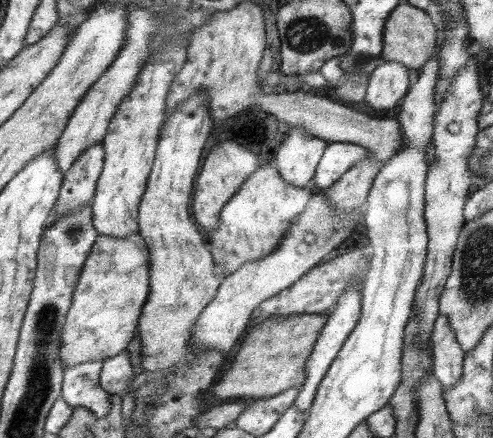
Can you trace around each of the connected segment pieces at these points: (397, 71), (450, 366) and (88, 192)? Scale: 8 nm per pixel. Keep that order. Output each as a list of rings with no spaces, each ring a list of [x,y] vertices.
[[[399,62],[377,66],[370,74],[365,101],[374,110],[390,110],[400,104],[408,92],[410,78],[408,68]]]
[[[439,314],[432,331],[433,375],[446,389],[456,386],[463,377],[463,358],[465,354],[456,340],[450,319]]]
[[[101,142],[88,149],[75,162],[65,178],[61,197],[55,210],[52,211],[52,217],[48,219],[46,229],[44,229],[44,238],[46,238],[46,232],[52,230],[52,226],[60,222],[60,218],[82,212],[86,210],[86,207],[93,206],[99,180],[107,162],[107,154],[108,151]]]

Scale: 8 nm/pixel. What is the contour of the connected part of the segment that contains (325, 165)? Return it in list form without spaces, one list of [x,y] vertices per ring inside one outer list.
[[[330,142],[324,149],[315,170],[314,182],[320,189],[328,190],[334,182],[359,164],[369,154],[363,146],[348,142]]]

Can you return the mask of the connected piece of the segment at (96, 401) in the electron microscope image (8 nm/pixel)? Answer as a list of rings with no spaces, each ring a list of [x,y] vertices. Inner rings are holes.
[[[108,358],[103,360],[93,360],[92,362],[85,362],[80,366],[65,369],[65,385],[62,396],[73,406],[86,406],[95,412],[98,418],[106,418],[111,414],[113,402],[113,393],[108,392],[101,385],[101,374],[103,373],[104,363]]]

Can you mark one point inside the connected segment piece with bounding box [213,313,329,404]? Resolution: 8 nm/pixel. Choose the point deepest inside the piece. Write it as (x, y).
(272, 358)

